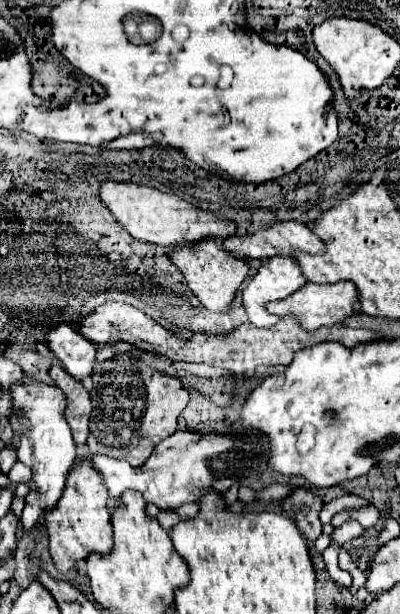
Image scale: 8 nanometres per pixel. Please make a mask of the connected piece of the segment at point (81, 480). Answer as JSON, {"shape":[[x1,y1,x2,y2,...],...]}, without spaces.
{"shape":[[89,462,75,464,75,468,69,472,61,502,45,518,45,524,49,528,51,558,59,572,65,574,77,568,77,562,87,560,89,554,109,554,113,548,113,528,107,502,109,496,103,486,103,478,91,468]]}

